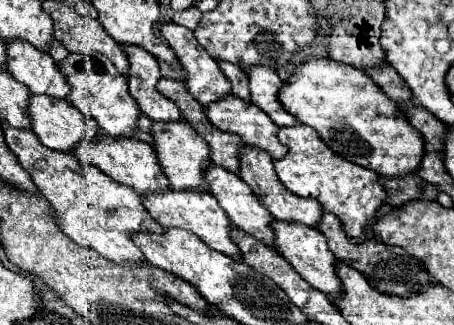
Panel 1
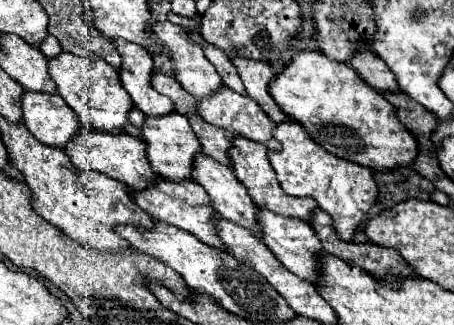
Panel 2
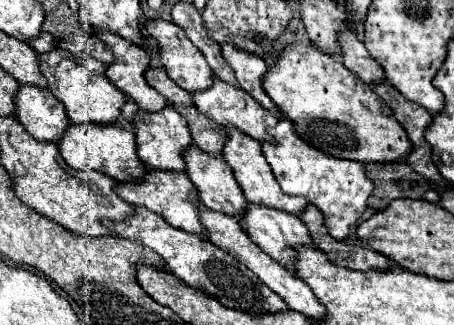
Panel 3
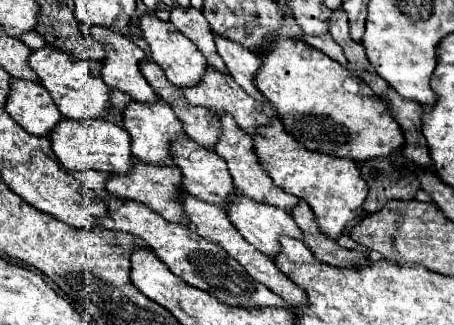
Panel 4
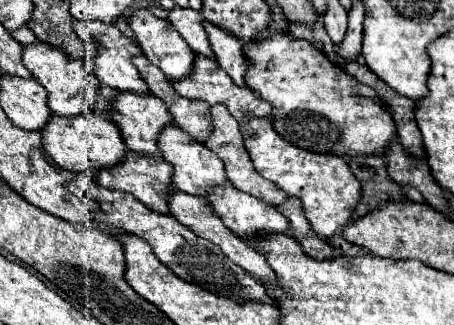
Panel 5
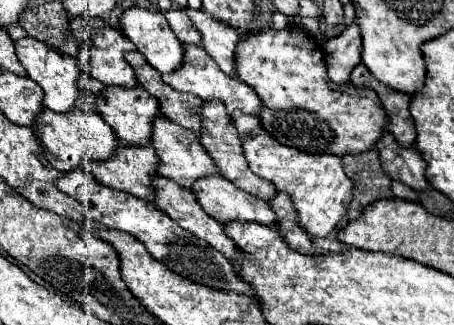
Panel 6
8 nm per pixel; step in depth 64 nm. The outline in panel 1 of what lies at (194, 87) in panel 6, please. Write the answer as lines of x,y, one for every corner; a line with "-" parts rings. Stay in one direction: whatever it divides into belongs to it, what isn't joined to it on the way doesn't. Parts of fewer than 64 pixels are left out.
228,94
226,98
204,106
204,114
216,128
236,132
246,144
266,150
272,158
282,158
288,152
288,148
276,138
278,126
272,124
272,120
252,102

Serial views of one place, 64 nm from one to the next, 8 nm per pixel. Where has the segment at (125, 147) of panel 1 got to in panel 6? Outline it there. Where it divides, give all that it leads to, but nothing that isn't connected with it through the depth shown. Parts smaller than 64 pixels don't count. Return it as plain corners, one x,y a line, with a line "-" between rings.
44,108
36,118
34,132
44,148
44,158
60,172
68,172
70,168
82,166
86,156
90,160
108,160
116,150
116,136
114,130
96,116
96,112
74,108
72,112
52,112

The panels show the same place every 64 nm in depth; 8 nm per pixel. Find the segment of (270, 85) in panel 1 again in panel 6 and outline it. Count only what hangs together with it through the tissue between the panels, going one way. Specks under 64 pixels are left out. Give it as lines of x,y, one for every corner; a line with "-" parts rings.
190,6
184,8
190,16
194,28
202,36
202,48
212,56
212,60
220,66
222,72
228,76
234,74
234,48
238,42
236,28
228,28
228,24
220,24
220,20
212,20
204,10
192,10

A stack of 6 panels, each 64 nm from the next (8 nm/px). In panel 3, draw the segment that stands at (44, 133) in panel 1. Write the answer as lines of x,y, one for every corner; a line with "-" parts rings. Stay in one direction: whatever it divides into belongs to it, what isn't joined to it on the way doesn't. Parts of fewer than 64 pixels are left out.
20,84
14,98
14,114
20,124
36,140
58,142
64,128
70,124
64,104
60,104
50,90

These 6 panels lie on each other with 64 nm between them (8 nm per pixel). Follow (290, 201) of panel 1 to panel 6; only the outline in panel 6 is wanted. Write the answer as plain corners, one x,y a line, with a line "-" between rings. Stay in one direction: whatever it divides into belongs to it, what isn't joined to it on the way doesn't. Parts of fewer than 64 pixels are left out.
206,100
202,106
200,106
200,120
204,124
204,128
200,130
200,144
204,146
204,150
210,154
210,158
214,160
214,164
218,166
220,174
224,178
228,178
230,182
234,182
238,188
242,188
244,192
256,196
256,198
262,198
262,200
270,200
274,194
276,194
276,188
274,184
270,184
268,180
256,176
248,164
246,164
246,158
244,158
244,152
242,152
242,146
240,146
240,140
238,140
238,132
236,128
232,126
230,122
230,116
224,108
224,104
220,100

